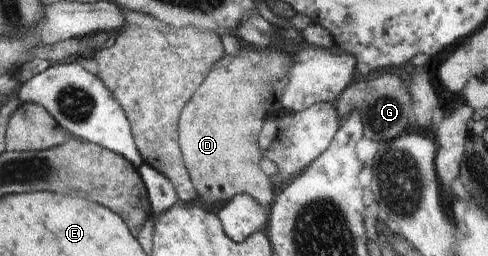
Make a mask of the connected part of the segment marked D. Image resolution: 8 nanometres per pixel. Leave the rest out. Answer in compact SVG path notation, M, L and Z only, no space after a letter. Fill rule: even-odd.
M241 44L236 57L224 54L209 70L210 76L206 76L206 84L202 84L198 96L194 96L194 100L190 100L190 104L186 106L186 112L182 112L182 128L179 134L181 149L199 196L206 204L226 202L240 193L250 195L263 205L270 205L273 201L271 183L256 164L261 153L260 148L256 148L256 134L260 134L266 116L275 116L282 111L280 96L292 54L278 53L276 50L278 48L273 46L268 49L254 49Z

